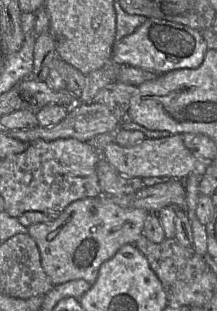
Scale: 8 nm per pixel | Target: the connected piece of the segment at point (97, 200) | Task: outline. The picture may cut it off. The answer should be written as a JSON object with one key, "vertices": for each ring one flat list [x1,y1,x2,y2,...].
{"vertices":[[99,195,73,201,51,222,29,226,28,233,39,248,42,267,53,285,76,279,84,279,92,285,103,262,123,245,135,244,148,214,144,209,125,208]]}

